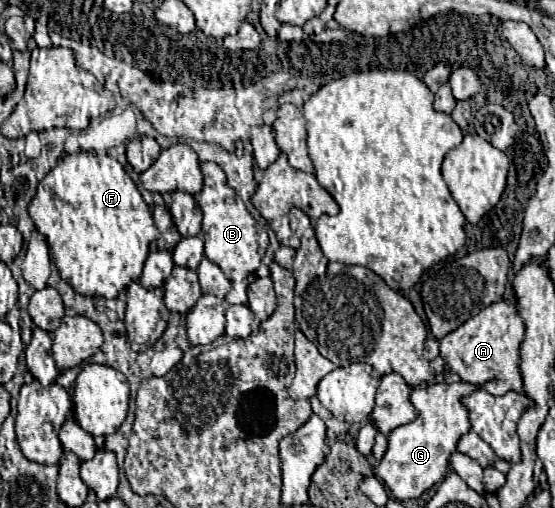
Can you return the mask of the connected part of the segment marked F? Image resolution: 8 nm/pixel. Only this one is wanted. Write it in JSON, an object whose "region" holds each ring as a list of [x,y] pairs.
{"region":[[[75,152],[61,158],[57,166],[39,182],[29,204],[29,216],[35,222],[37,232],[45,238],[59,276],[83,296],[117,298],[121,290],[141,278],[149,244],[159,238],[151,208],[145,204],[123,166],[115,158],[97,156],[95,152]]]}

